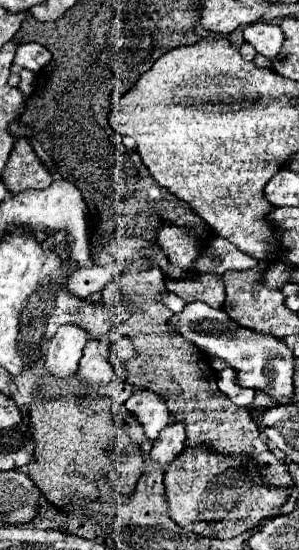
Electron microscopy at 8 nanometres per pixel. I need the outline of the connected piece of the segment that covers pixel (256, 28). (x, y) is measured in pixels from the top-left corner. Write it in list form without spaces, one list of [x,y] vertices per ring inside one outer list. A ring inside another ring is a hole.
[[[255,22],[245,28],[245,40],[251,42],[259,54],[273,58],[283,44],[283,32],[275,24]]]

